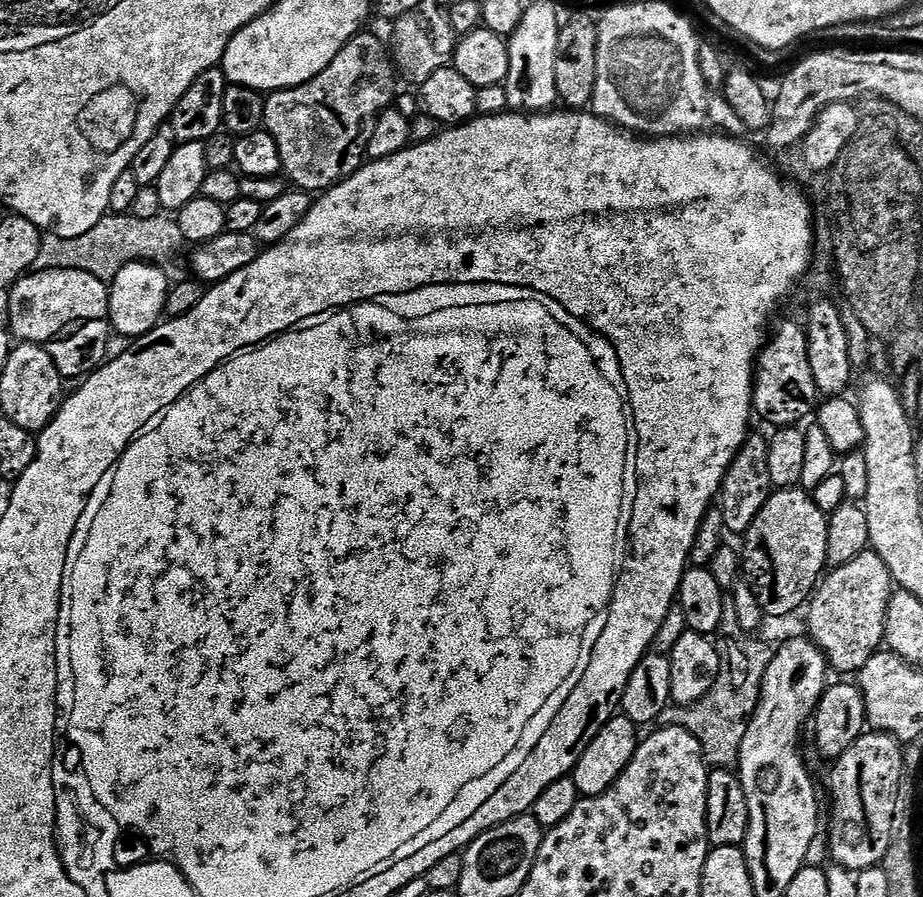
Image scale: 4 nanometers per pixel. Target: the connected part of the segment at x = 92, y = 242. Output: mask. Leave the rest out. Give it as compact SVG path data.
M109 214L100 219L94 230L66 241L65 248L68 249L65 250L64 257L58 260L58 264L59 267L82 270L86 274L94 274L94 278L111 282L118 270L122 270L122 266L137 262L164 262L160 260L176 255L185 244L182 230L169 215L138 218L131 214Z

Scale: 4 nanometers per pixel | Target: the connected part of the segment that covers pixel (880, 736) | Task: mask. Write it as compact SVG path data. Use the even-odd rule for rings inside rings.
M868 730L865 736L857 735L853 739L852 744L846 749L844 753L837 758L832 767L832 825L828 828L828 848L832 851L832 856L837 865L841 868L848 869L849 872L855 874L866 870L867 868L874 868L884 863L884 855L886 850L890 850L892 845L892 830L898 819L898 811L896 812L896 803L900 800L900 783L904 780L904 752L901 741L897 740L895 736L888 736L885 732L878 732L875 730Z

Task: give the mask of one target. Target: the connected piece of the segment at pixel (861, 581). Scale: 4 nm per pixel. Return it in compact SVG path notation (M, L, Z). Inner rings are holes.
M873 550L863 552L858 558L846 562L841 568L832 568L821 579L810 600L807 635L824 652L829 665L840 672L859 673L874 653L884 644L884 627L888 603L894 591L893 578L886 562Z

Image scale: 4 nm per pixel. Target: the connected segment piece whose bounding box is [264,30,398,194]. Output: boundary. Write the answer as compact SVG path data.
M365 30L351 40L351 42L334 58L334 62L330 62L330 66L326 66L326 70L322 70L322 74L315 76L310 82L306 82L297 88L283 88L281 92L271 93L264 101L264 128L274 138L274 142L278 142L278 154L282 158L282 172L289 181L293 180L297 189L303 190L309 194L320 194L325 190L334 187L334 185L345 180L348 176L354 175L357 170L366 163L368 155L368 143L374 134L374 126L379 116L384 115L385 108L393 107L396 96L396 80L398 81L398 73L393 65L390 55L390 48L387 43L384 44L376 36L371 36L371 31Z

